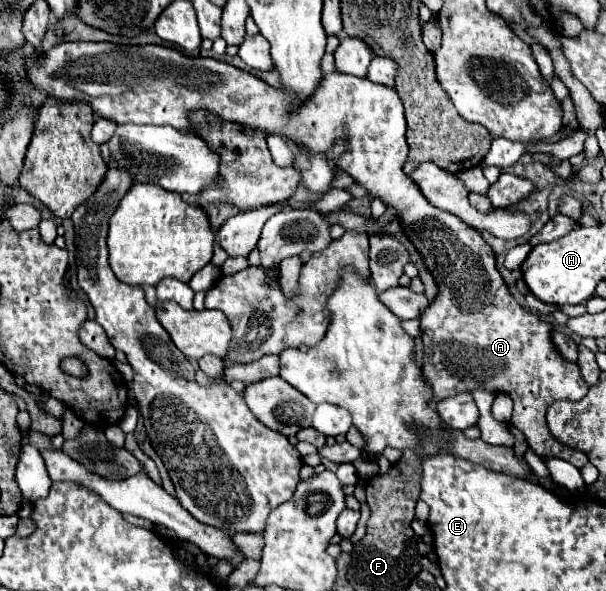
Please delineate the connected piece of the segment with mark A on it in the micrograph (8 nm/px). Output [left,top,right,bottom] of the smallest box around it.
[25,42,589,468]

